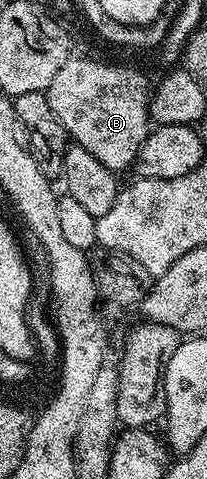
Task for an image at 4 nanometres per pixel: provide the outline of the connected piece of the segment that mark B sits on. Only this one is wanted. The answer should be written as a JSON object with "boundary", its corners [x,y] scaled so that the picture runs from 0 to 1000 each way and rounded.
{"boundary":[[[498,127],[483,138],[459,132],[338,132],[295,142],[285,159],[256,165],[256,175],[217,190],[237,209],[237,225],[256,225],[256,242],[314,267],[329,290],[357,303],[411,309],[459,332],[488,334],[507,351],[560,359],[628,357],[652,342],[652,328],[681,317],[739,257],[720,236],[720,215],[739,194],[734,182],[710,182],[710,163],[671,146],[633,138],[546,138]]]}

